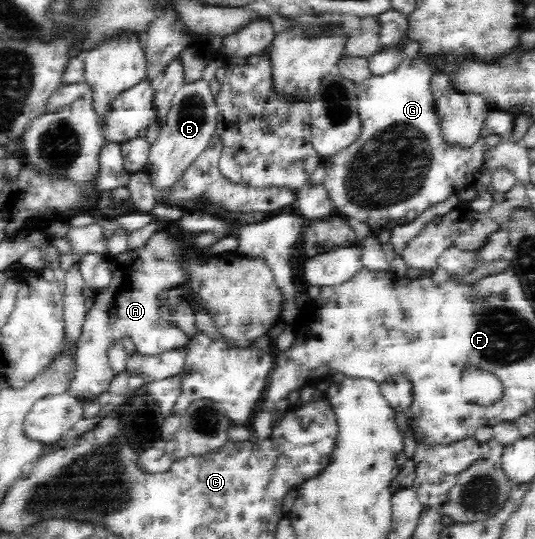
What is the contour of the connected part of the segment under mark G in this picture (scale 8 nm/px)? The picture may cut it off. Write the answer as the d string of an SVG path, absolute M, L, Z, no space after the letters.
M420 51L413 59L405 57L396 71L380 76L370 75L365 81L362 81L357 85L357 111L361 123L360 136L356 139L356 141L354 141L354 143L348 145L348 147L338 149L336 153L332 153L330 157L323 160L325 164L325 178L322 183L325 185L329 198L334 205L336 214L346 219L354 218L360 222L367 223L367 225L373 229L374 233L378 233L380 230L387 230L388 232L391 232L396 226L406 225L407 223L410 223L410 221L414 221L414 219L420 216L424 211L430 209L430 207L434 207L434 205L438 205L438 203L446 201L450 195L455 195L457 189L462 189L473 185L479 169L483 167L486 151L496 147L496 145L502 143L504 139L490 133L488 140L481 140L474 143L474 145L470 148L446 146L445 142L442 140L438 126L436 126L436 116L434 116L435 106L433 103L433 94L431 93L430 85L432 75L441 69L448 69L448 66L450 65L451 64L448 62L448 57L444 55L426 55Z

